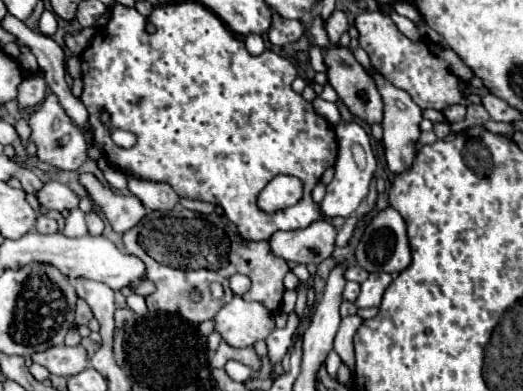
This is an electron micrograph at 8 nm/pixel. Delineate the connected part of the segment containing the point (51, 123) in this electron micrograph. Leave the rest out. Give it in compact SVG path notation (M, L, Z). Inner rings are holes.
M49 93L45 101L31 113L29 117L31 125L31 141L37 145L37 157L39 161L47 161L61 171L75 171L81 167L81 163L87 159L87 141L83 137L83 131L67 117L65 109L59 105L59 99L55 93Z

